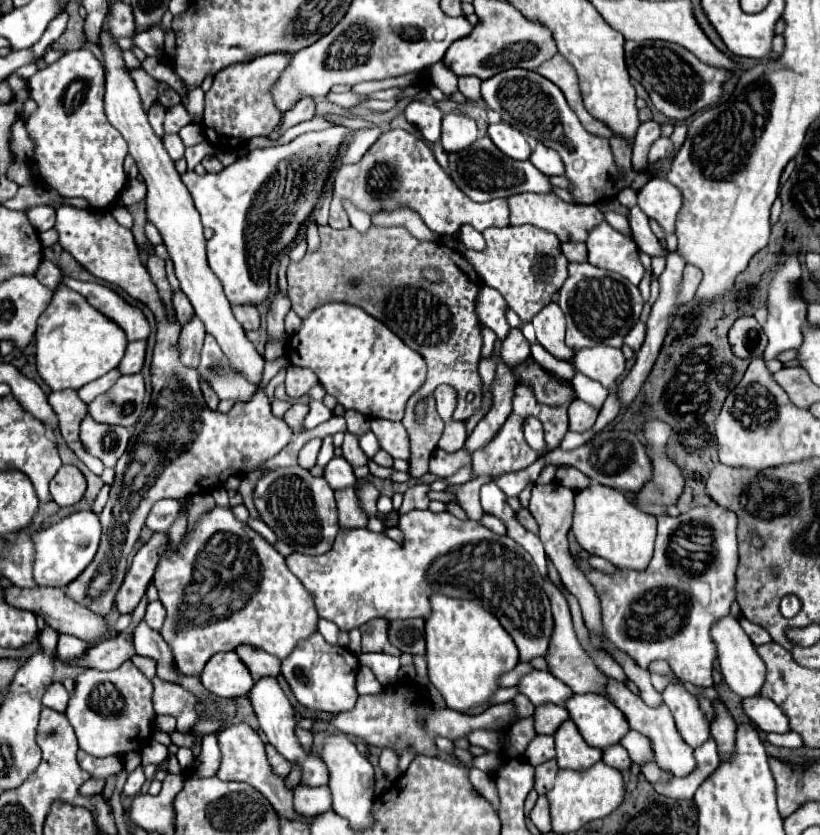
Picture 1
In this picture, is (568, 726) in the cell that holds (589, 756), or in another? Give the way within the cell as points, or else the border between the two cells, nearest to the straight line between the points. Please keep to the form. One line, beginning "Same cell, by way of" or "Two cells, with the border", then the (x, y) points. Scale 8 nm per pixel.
Same cell, by way of (575, 742)

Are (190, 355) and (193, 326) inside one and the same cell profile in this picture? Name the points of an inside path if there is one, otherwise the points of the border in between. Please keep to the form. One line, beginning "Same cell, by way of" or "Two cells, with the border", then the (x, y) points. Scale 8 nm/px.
Same cell, by way of (190, 341)

